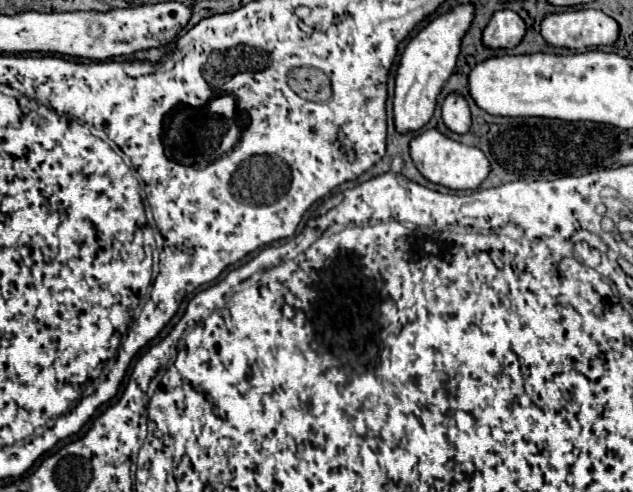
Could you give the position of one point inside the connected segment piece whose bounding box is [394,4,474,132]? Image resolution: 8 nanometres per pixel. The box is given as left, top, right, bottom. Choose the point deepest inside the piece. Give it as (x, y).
(430, 57)

